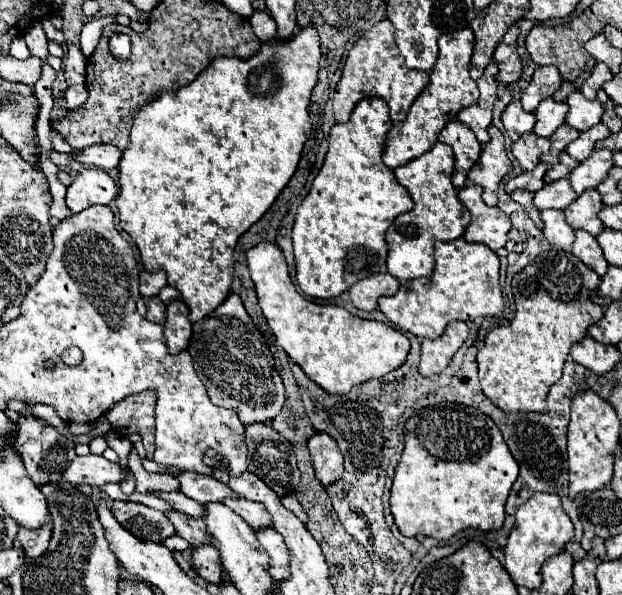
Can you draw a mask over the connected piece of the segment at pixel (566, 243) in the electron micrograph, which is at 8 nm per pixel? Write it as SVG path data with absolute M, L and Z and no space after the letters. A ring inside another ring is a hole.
M544 209L540 217L544 221L544 237L552 245L568 249L574 243L574 229L566 223L566 217L560 209Z

